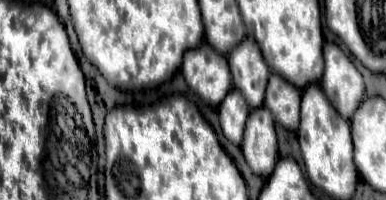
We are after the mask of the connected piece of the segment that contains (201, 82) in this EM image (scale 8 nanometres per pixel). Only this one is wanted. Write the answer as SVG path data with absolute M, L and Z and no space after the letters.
M208 42L184 54L182 74L192 92L196 92L208 106L216 108L232 88L228 62Z

